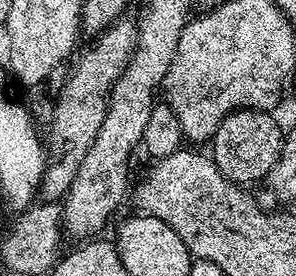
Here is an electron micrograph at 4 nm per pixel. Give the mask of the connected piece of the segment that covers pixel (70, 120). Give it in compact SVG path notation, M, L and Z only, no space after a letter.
M121 18L111 24L105 32L95 37L91 43L92 45L84 53L83 51L79 53L80 61L73 66L68 81L61 86L60 93L56 96L56 109L52 112L52 125L48 128L48 138L46 136L47 164L38 193L39 199L44 202L63 201L78 174L78 166L82 166L82 158L86 158L90 146L94 146L94 138L98 138L102 118L106 118L108 95L112 93L114 82L118 82L122 70L128 64L128 57L136 48L135 23L131 19L128 21L128 18Z

